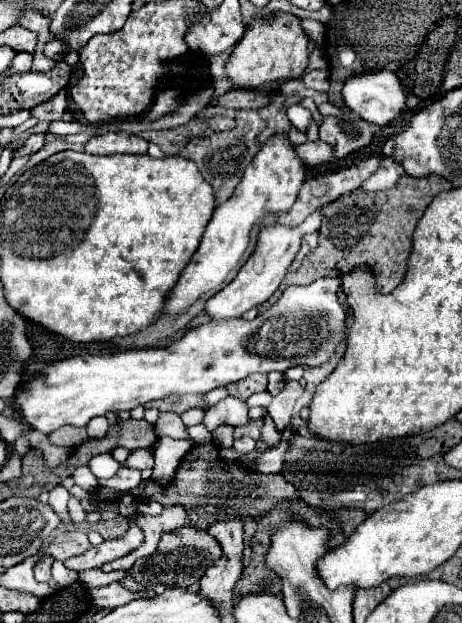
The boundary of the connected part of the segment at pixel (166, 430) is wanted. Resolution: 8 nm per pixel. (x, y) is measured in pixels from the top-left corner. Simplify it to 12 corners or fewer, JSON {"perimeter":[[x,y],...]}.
{"perimeter":[[161,412],[153,426],[157,436],[189,440],[175,412]]}

